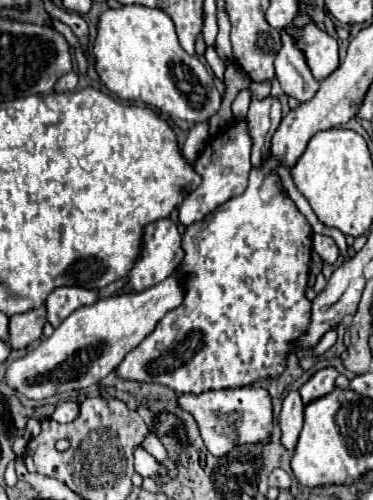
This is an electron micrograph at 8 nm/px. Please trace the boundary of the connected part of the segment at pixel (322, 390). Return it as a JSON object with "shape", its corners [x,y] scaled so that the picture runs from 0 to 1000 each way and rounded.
{"shape":[[[871,734],[861,742],[850,742],[807,778],[802,778],[802,790],[807,790],[807,802],[818,810],[828,810],[834,802],[887,786],[898,778],[898,754],[903,754],[903,742],[893,734]]]}

